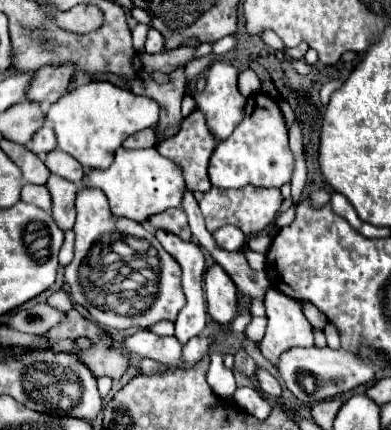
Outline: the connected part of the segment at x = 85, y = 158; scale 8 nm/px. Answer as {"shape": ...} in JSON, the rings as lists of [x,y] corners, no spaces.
{"shape":[[[88,82],[54,102],[46,114],[58,140],[58,148],[76,158],[84,168],[108,168],[114,152],[138,130],[158,124],[158,104],[152,98],[136,96],[110,82]]]}

